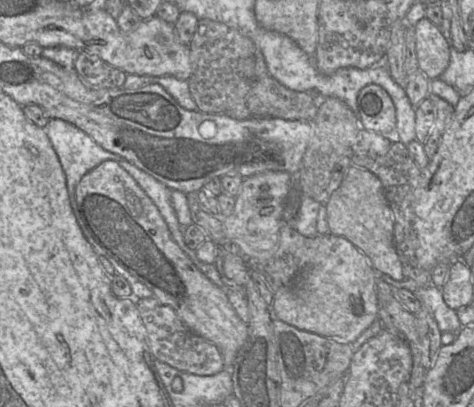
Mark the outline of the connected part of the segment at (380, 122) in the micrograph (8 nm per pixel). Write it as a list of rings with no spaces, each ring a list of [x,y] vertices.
[[[377,84],[363,87],[357,97],[357,115],[363,129],[388,134],[396,128],[396,109],[388,92]]]

